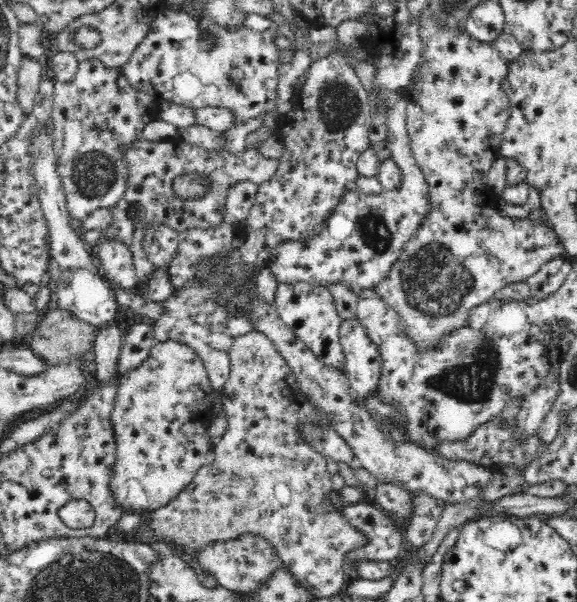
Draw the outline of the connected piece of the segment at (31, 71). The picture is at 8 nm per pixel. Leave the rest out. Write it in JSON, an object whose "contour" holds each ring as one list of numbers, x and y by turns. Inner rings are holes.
{"contour":[[25,54,21,57,17,80,17,100,27,114,36,104,36,98,44,78,44,67,45,64,41,63,40,60,29,58]]}

